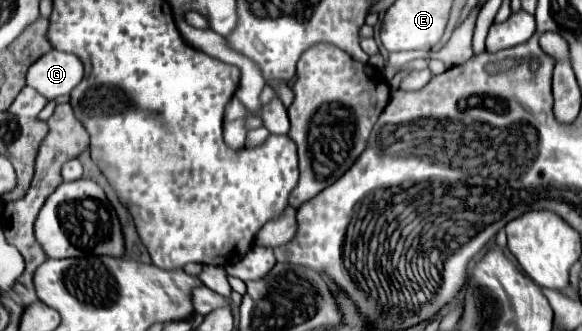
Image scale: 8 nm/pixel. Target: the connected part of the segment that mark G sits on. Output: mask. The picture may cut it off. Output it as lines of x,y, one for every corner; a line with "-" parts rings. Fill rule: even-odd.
52,49
28,69
26,83
46,99
56,99
60,95
70,95
82,77
84,65
76,55

